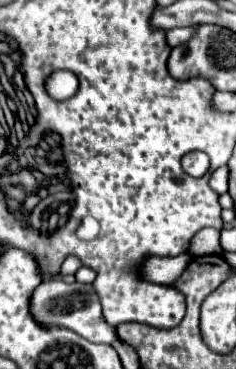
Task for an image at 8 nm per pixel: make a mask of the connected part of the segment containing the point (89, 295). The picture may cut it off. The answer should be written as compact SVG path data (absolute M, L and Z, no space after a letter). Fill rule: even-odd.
M62 279L44 281L34 291L30 309L32 309L32 315L36 319L40 319L40 323L68 327L68 329L72 329L74 333L82 335L84 339L88 339L92 343L112 343L116 339L116 329L104 321L100 297L94 293L92 285L84 285L84 283L78 283L78 281L68 285Z

